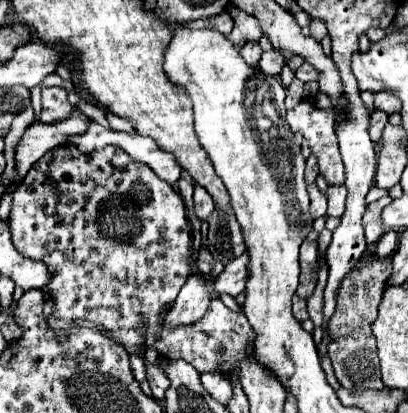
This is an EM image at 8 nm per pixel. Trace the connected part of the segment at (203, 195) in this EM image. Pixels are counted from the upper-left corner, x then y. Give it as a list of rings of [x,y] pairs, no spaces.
[[[194,186],[194,208],[196,208],[196,216],[206,220],[210,216],[210,212],[214,210],[214,200],[212,196],[206,192],[206,188],[202,186]]]

